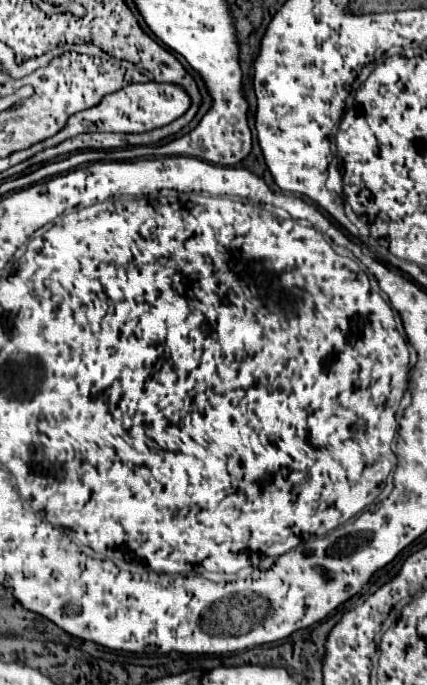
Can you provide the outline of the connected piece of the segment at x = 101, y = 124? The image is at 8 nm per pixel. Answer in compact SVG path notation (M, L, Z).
M131 83L115 93L109 93L101 99L99 105L79 111L69 117L65 127L55 133L53 137L47 137L39 141L45 147L59 145L61 141L75 137L77 133L93 133L93 131L113 131L113 133L145 133L157 127L163 127L177 117L181 117L189 109L189 97L179 85L161 85L161 83Z

